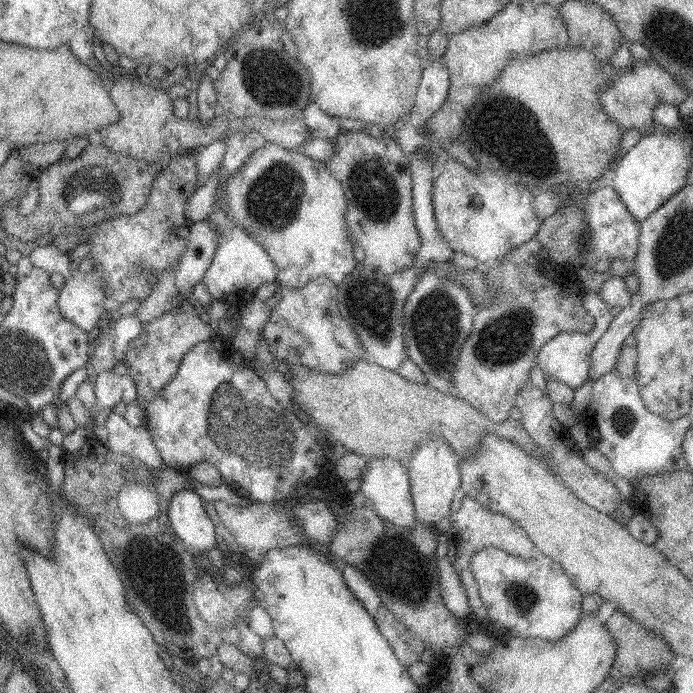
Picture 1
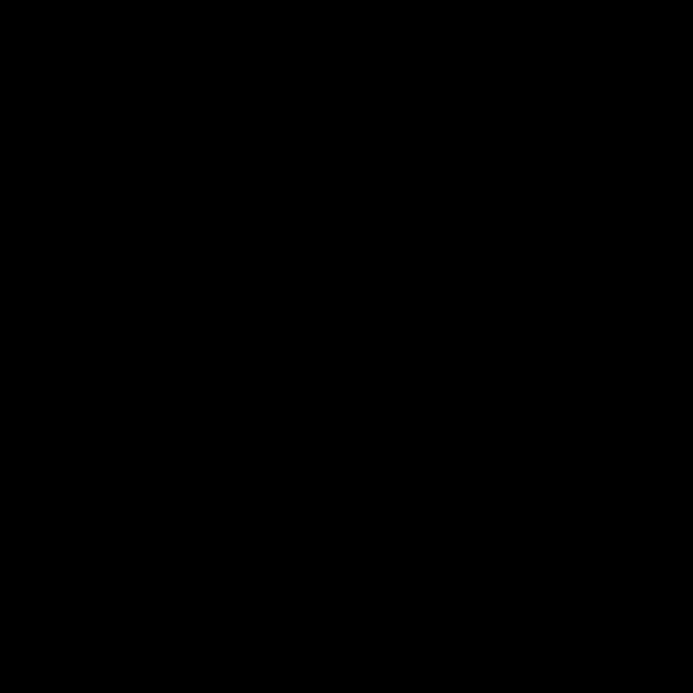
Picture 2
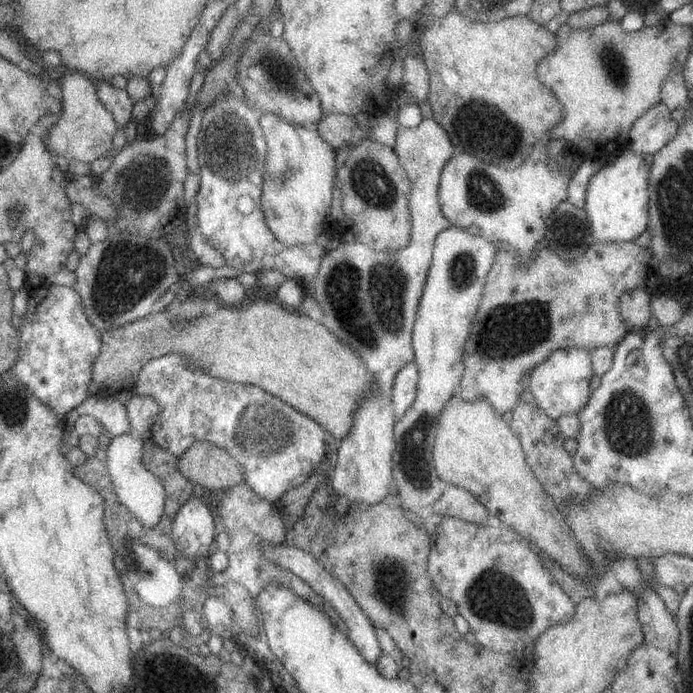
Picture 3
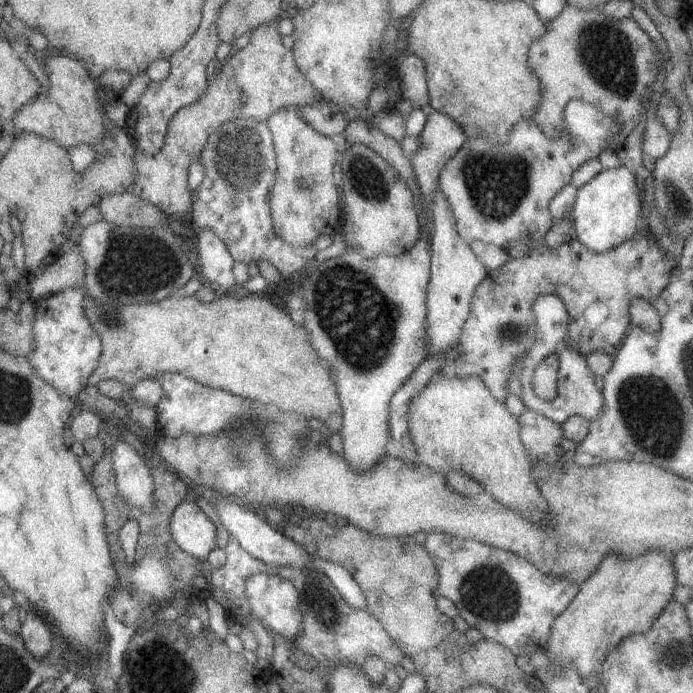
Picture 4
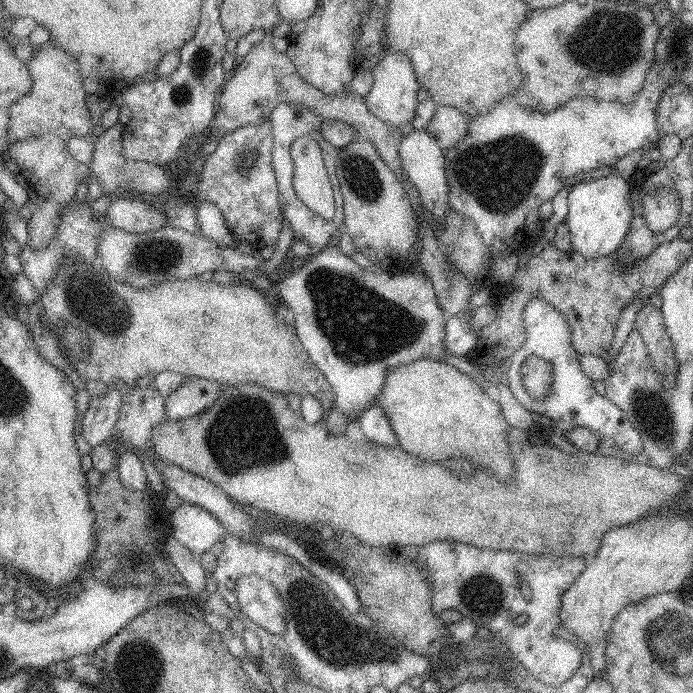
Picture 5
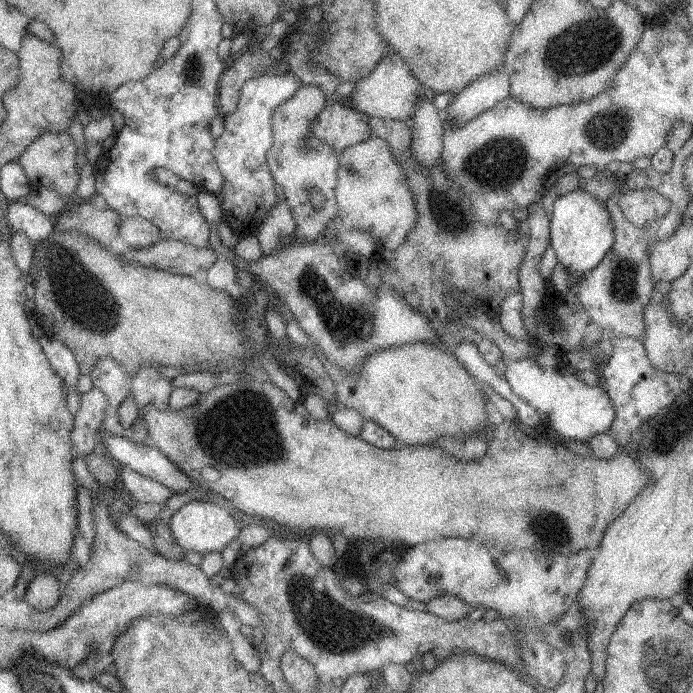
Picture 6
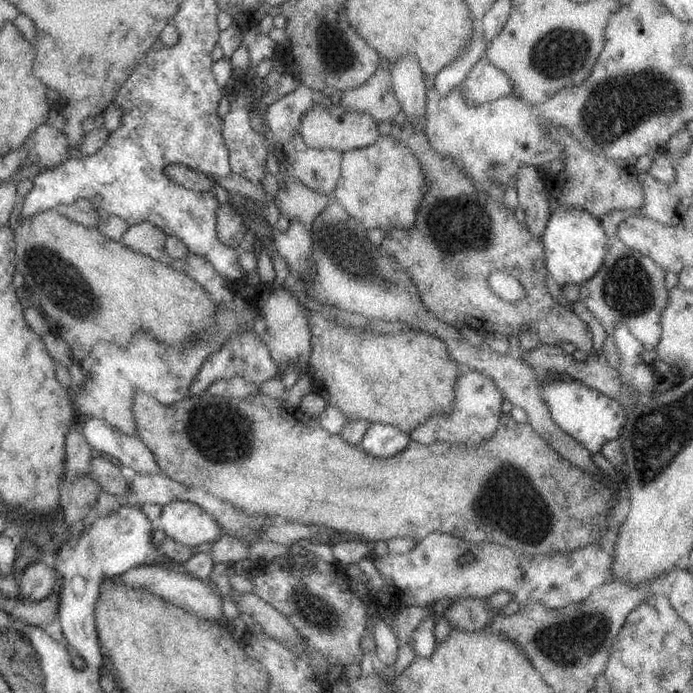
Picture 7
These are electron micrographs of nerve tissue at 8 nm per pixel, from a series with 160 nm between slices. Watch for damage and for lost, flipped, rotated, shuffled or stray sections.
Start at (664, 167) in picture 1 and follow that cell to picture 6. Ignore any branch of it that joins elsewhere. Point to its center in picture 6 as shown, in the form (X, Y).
(581, 232)

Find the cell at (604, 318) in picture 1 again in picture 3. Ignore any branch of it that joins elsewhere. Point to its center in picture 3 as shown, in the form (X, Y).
(561, 385)

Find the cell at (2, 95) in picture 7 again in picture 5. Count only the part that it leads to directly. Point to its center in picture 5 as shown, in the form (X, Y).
(55, 108)

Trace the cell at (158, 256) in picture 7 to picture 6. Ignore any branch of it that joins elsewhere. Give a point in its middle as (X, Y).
(137, 232)

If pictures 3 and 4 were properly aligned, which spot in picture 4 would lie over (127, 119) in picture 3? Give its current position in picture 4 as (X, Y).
(129, 112)

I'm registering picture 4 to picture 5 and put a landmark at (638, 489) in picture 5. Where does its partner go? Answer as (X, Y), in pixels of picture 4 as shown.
(635, 489)

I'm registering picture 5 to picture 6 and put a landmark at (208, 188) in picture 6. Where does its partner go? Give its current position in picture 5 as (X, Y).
(210, 186)

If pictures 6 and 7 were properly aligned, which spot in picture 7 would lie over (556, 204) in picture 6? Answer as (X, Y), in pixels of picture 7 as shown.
(557, 205)

